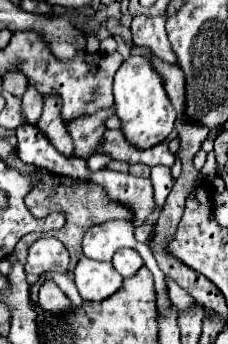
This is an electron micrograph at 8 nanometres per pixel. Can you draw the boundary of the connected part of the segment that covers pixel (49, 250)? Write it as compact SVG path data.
M44 237L30 245L24 269L30 275L40 275L44 271L66 273L68 261L70 261L70 257L68 257L68 251L64 249L64 245L60 245L60 241L54 237Z

